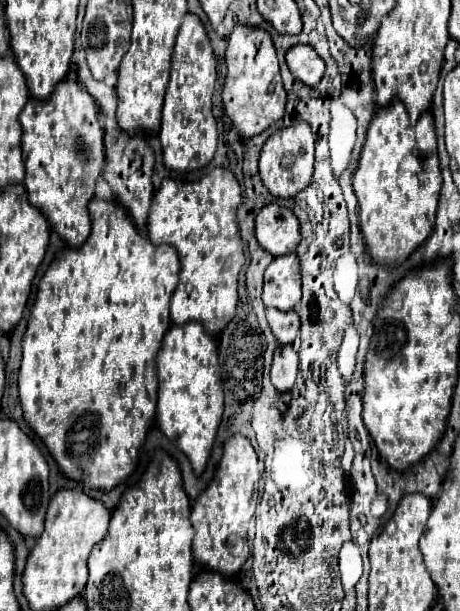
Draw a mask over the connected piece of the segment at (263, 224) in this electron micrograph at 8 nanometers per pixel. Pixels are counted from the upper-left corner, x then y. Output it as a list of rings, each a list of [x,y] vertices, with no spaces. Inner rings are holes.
[[[269,204],[257,214],[255,232],[261,248],[275,258],[293,252],[301,242],[295,214],[277,204]]]

